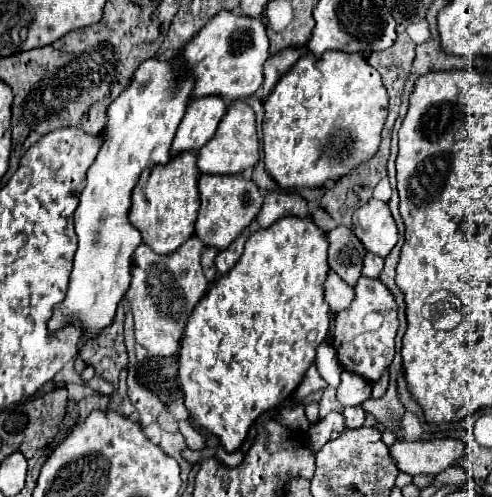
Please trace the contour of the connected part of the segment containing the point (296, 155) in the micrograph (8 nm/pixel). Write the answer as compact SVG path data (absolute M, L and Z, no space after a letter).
M304 52L264 100L262 144L266 172L280 188L322 188L328 180L336 182L350 176L362 162L378 152L386 116L388 92L382 84L382 76L366 62L366 58L346 52L324 52L316 58L312 52Z

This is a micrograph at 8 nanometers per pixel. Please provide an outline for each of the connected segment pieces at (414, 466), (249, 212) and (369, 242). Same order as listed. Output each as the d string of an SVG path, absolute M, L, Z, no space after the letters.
M444 438L444 440L418 440L418 442L404 442L404 440L396 440L394 446L390 446L390 452L398 464L398 468L410 476L416 474L430 474L436 476L438 472L450 468L452 464L458 462L458 458L464 454L464 444L462 440L452 440L452 438Z
M202 174L198 178L198 190L200 190L200 212L198 212L198 222L196 222L196 236L206 244L206 246L214 246L214 248L228 248L232 244L232 240L250 226L250 222L256 218L256 214L262 208L262 194L260 188L240 176L240 174Z
M370 198L352 214L352 232L360 238L368 252L388 256L398 242L398 228L386 202Z

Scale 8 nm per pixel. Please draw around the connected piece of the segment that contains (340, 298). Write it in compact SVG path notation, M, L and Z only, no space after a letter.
M328 270L326 282L324 282L324 298L330 306L330 310L336 314L342 308L348 308L354 300L354 290L332 270Z

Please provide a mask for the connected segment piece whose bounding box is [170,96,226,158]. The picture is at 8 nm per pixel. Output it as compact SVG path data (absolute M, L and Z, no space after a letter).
M204 96L192 100L174 136L170 156L174 158L184 152L198 152L214 136L216 126L220 124L224 112L226 104L222 98Z

